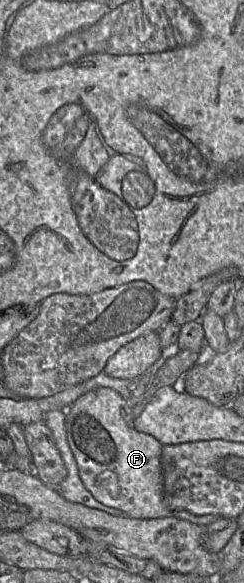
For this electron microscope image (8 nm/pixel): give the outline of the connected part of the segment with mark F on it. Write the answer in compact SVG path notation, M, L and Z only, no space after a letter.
M108 387L95 388L80 396L65 412L66 435L85 488L105 506L121 510L135 519L156 519L171 516L164 503L161 451L163 445L151 435L138 432L133 426L133 412L125 398Z

